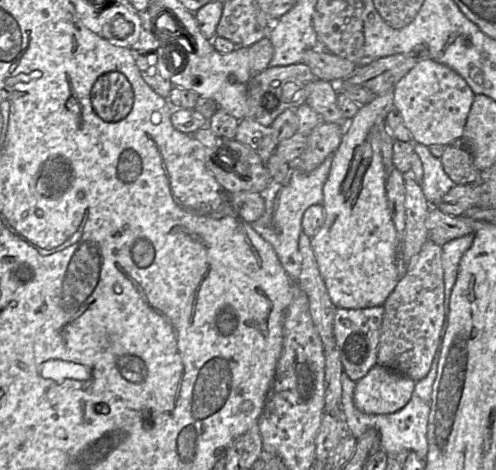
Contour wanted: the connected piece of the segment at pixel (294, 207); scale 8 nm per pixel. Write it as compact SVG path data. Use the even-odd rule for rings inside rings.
M328 156L320 166L308 174L292 172L287 185L282 185L271 179L266 189L260 193L264 199L265 211L258 220L250 225L273 247L282 267L292 280L298 280L302 268L299 237L302 233L303 214L308 207L322 204L323 186L329 175L332 156Z

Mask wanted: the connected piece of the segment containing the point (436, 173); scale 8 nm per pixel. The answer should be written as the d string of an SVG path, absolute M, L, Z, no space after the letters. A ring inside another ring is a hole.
M414 143L413 149L423 167L423 179L420 187L427 202L432 207L437 207L443 196L456 184L444 171L440 158L433 156L427 146Z

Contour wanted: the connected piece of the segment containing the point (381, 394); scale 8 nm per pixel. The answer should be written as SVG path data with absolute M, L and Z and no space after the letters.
M377 363L355 382L354 404L367 414L395 413L408 403L415 383L403 373Z

